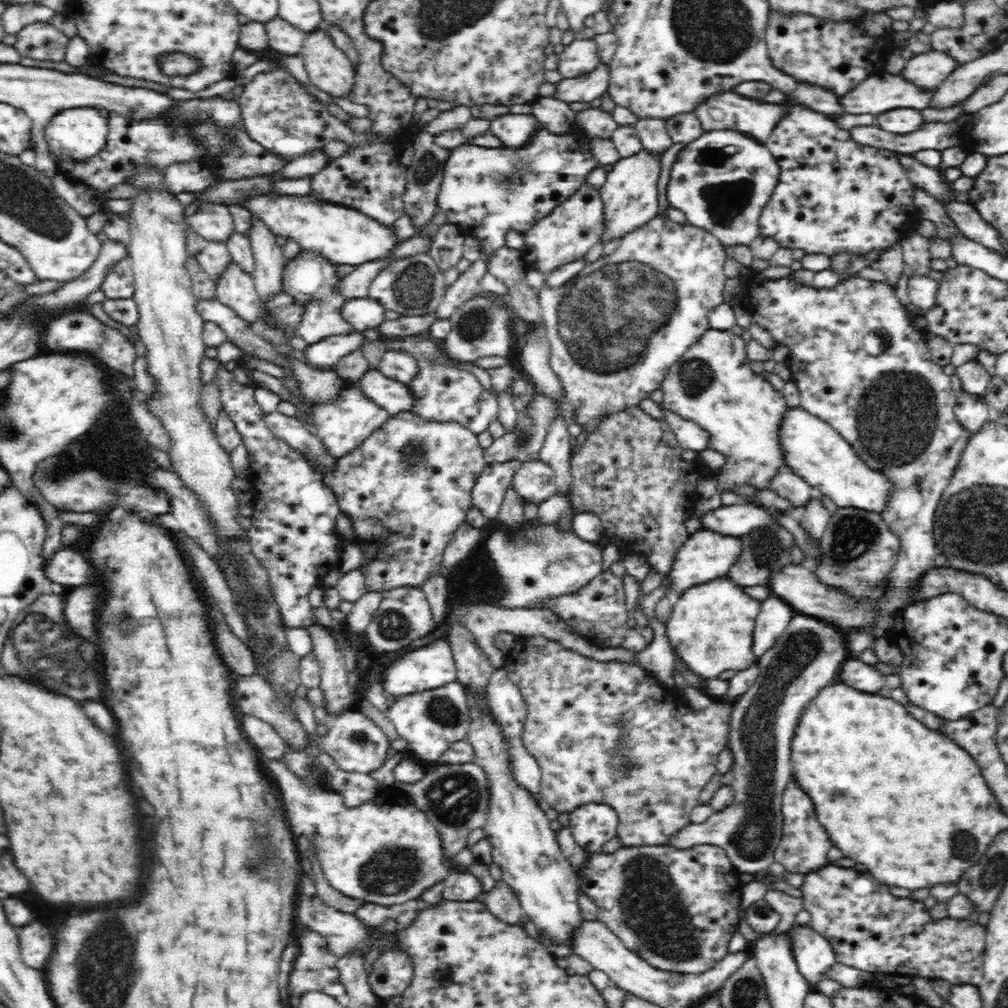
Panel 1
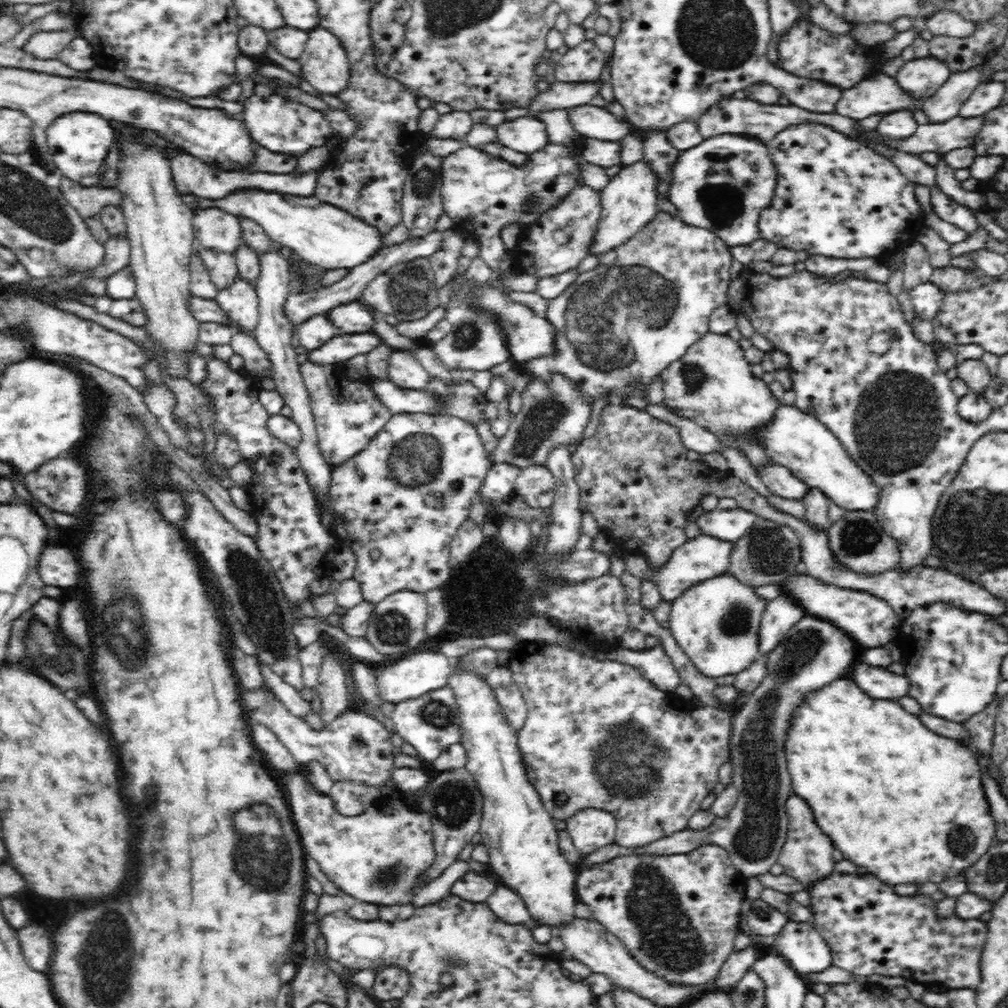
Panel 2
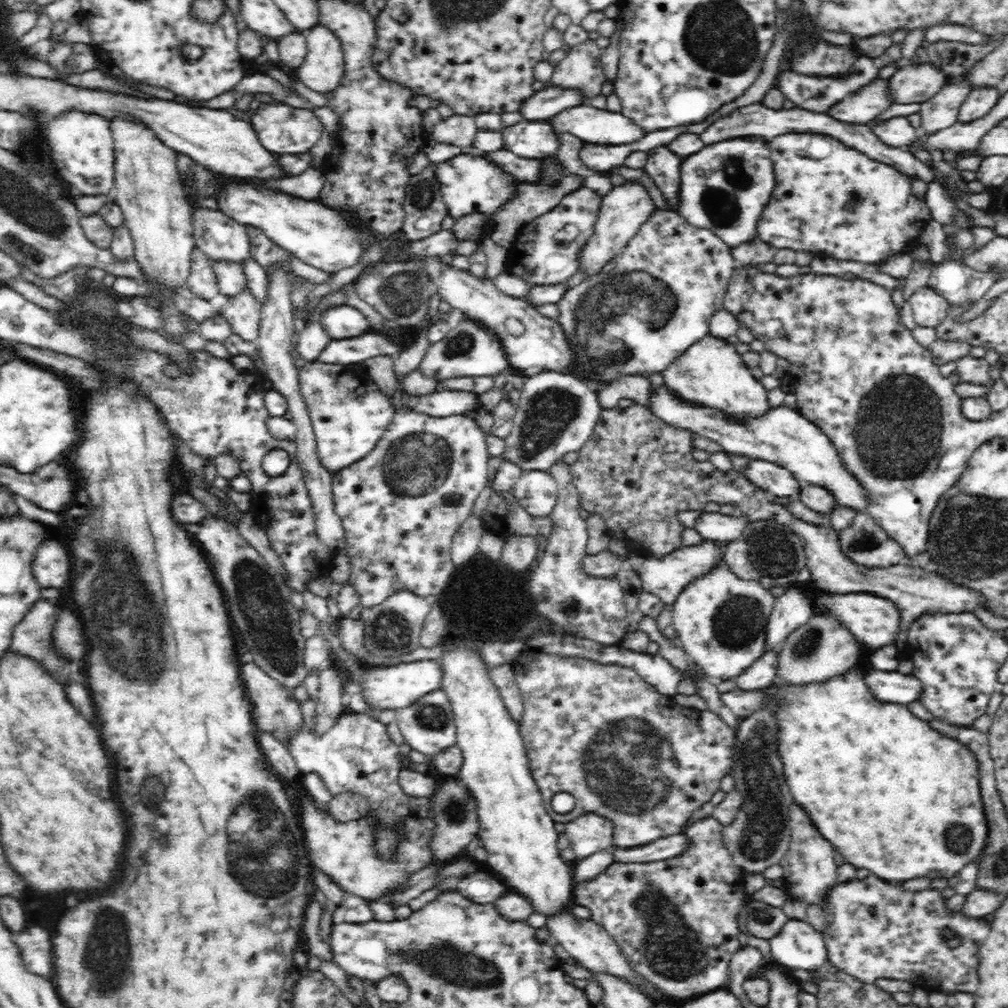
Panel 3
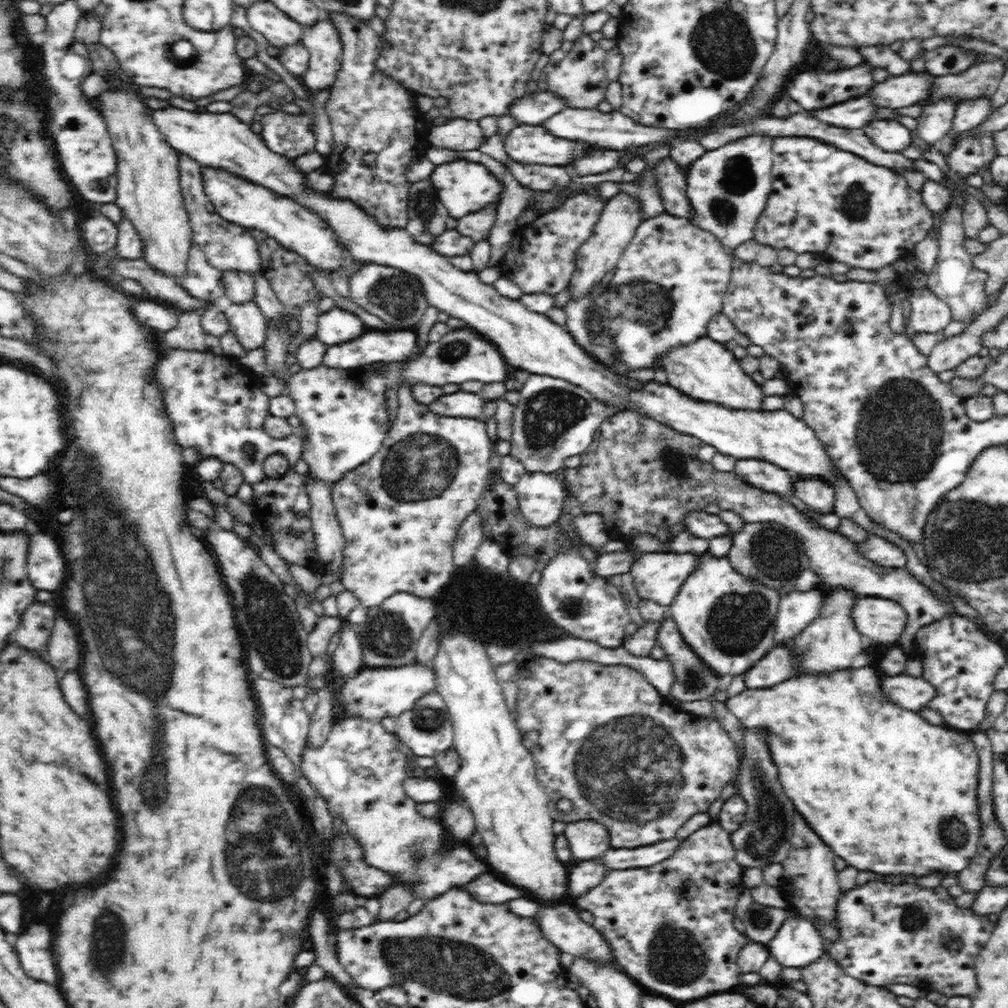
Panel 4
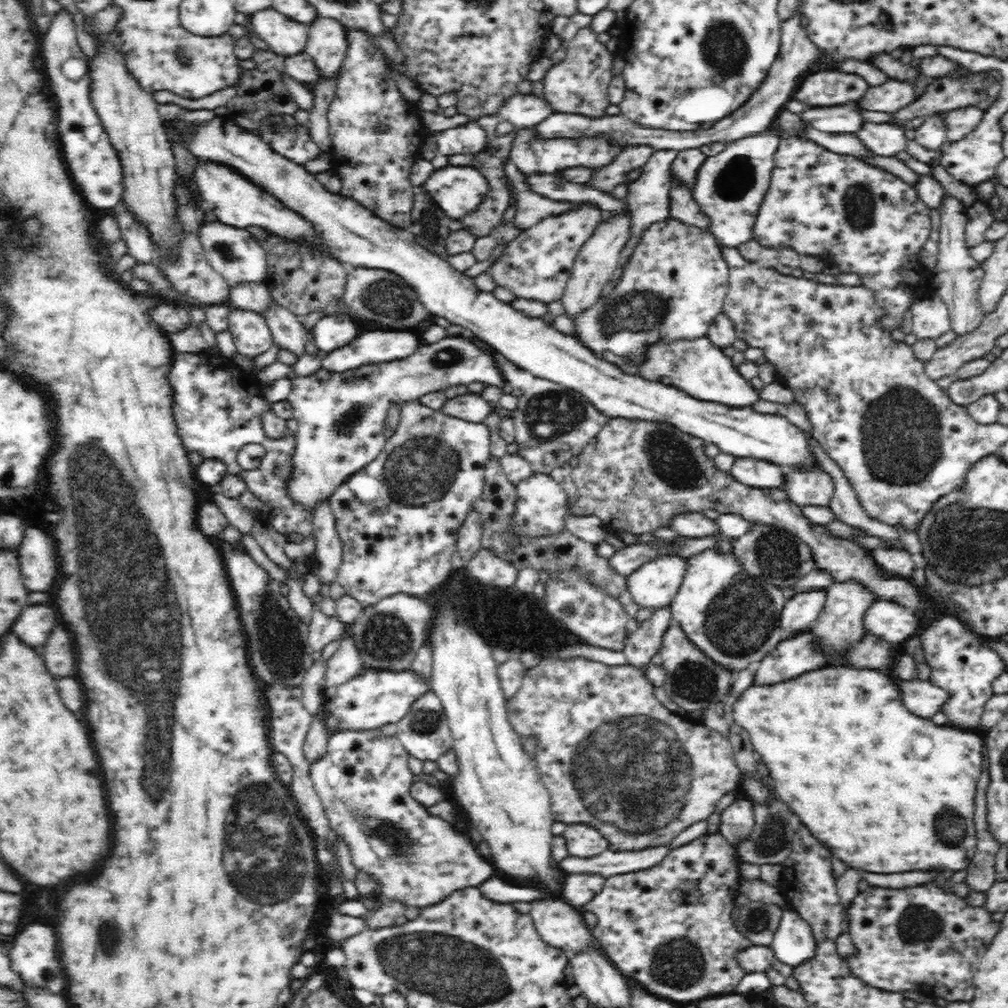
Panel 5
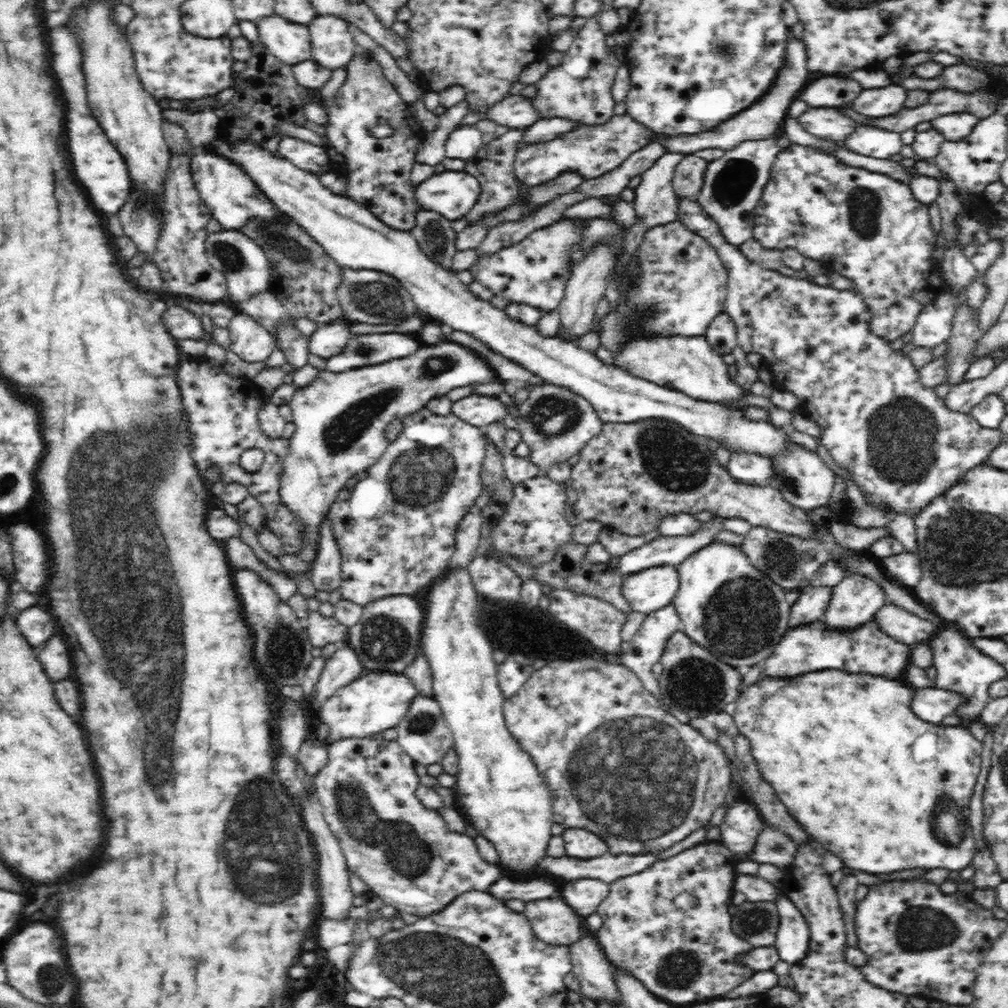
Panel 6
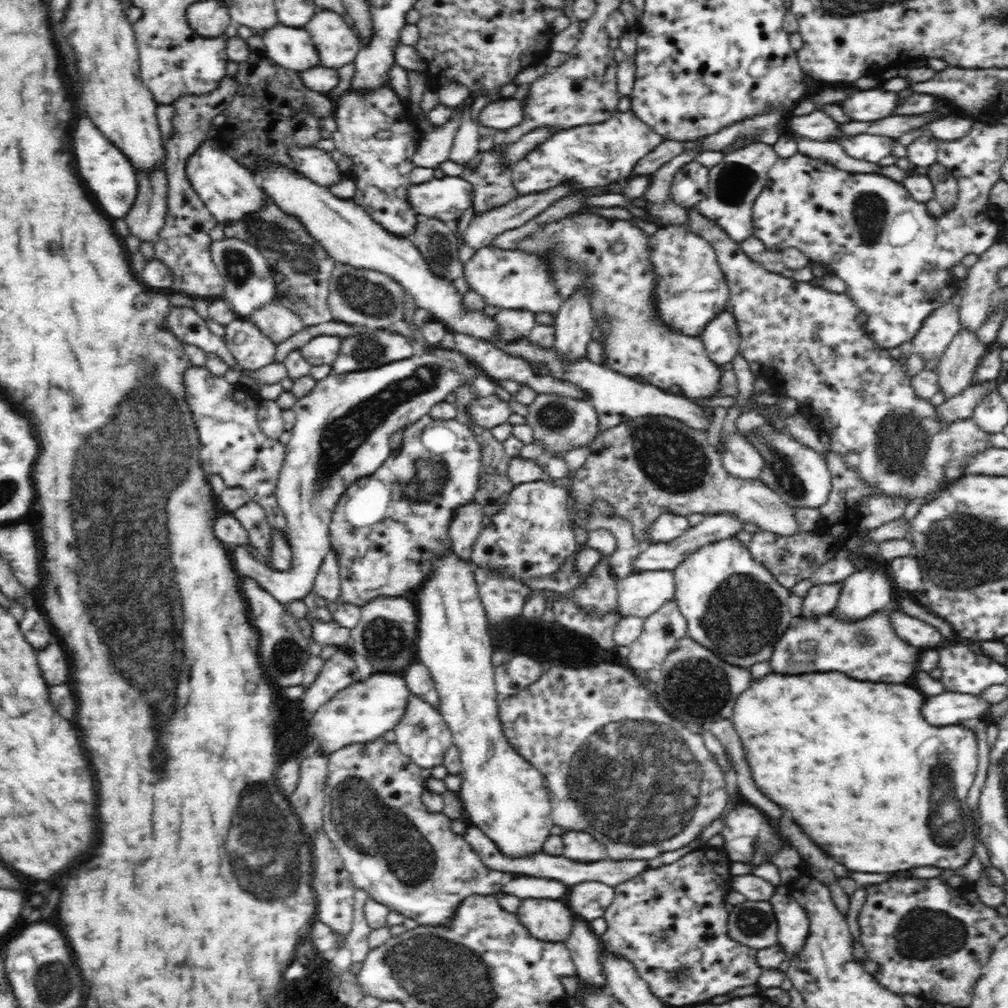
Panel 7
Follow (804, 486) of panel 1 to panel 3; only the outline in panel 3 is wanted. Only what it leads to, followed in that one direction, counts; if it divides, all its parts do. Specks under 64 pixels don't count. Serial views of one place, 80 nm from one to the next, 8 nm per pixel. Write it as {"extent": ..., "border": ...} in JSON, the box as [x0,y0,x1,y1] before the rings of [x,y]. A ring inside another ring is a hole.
{"extent":[742,459,801,497],"border":[[[750,459],[743,469],[742,477],[754,487],[777,497],[798,497],[801,492],[800,482],[794,479],[793,473],[772,462]]]}

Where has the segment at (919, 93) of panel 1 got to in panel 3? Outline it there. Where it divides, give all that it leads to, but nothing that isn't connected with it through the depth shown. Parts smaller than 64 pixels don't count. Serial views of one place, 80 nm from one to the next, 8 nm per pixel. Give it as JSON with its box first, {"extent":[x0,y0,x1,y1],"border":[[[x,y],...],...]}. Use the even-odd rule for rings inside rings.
{"extent":[824,77,891,125],"border":[[[876,77],[858,92],[840,97],[838,100],[842,102],[837,102],[824,114],[845,124],[869,125],[891,105],[886,90],[888,81]]]}

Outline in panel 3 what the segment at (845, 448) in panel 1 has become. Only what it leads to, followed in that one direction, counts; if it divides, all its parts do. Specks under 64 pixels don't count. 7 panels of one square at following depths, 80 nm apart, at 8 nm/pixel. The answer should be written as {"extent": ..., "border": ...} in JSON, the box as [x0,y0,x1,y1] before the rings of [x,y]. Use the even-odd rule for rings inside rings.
{"extent":[648,384,869,511],"border":[[[666,384],[650,386],[648,408],[658,419],[692,434],[700,435],[720,445],[720,451],[728,455],[748,456],[748,459],[772,462],[793,473],[799,482],[814,484],[830,491],[836,503],[854,511],[864,511],[869,496],[859,480],[846,470],[838,451],[829,437],[817,425],[806,419],[798,410],[788,407],[768,409],[762,416],[746,416],[738,420],[723,410],[698,406],[678,398]]]}

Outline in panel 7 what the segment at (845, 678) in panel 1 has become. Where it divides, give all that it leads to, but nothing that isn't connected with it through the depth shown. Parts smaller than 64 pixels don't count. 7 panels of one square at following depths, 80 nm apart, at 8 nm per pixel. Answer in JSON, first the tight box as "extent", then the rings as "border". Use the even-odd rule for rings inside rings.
{"extent":[923,691,991,726],"border":[[[946,691],[935,697],[925,697],[923,715],[930,724],[946,726],[960,724],[964,720],[986,722],[990,709],[991,704],[981,695]]]}

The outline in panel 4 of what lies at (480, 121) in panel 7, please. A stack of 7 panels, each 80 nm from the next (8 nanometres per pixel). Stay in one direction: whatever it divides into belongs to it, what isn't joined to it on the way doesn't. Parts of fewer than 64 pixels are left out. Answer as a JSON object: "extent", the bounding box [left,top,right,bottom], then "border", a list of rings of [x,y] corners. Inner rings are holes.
{"extent":[506,91,566,125],"border":[[[536,91],[517,99],[506,115],[513,117],[518,125],[543,125],[543,123],[566,108],[564,99],[550,91]]]}

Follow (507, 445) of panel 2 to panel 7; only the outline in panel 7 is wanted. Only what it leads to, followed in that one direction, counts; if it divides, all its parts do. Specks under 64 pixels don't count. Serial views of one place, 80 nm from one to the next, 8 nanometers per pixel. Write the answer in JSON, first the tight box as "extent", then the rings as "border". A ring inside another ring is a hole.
{"extent":[524,394,599,458],"border":[[[539,394],[534,403],[528,405],[528,410],[529,414],[527,419],[524,420],[524,423],[528,424],[528,426],[532,428],[535,442],[538,442],[538,444],[544,444],[544,446],[546,446],[548,454],[544,455],[544,458],[549,456],[562,457],[564,452],[568,452],[568,450],[572,448],[578,448],[578,446],[586,444],[590,438],[594,438],[594,436],[598,434],[599,414],[598,411],[595,410],[595,406],[590,400],[584,401],[560,397],[558,395]]]}

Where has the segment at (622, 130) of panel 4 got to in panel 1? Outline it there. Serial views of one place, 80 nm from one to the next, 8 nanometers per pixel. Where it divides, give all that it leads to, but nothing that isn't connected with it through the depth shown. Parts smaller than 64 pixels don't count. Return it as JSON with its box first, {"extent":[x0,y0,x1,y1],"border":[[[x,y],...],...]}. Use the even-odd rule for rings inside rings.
{"extent":[575,106,620,139],"border":[[[590,106],[576,111],[575,120],[580,131],[590,138],[610,139],[620,128],[610,112]]]}

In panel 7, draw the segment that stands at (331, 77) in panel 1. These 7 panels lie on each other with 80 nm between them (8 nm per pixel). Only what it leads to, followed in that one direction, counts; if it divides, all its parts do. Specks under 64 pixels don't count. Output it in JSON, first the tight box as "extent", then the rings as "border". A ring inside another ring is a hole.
{"extent":[304,10,362,70],"border":[[[318,10],[304,29],[311,36],[323,67],[341,70],[354,64],[362,50],[352,28],[332,10]]]}

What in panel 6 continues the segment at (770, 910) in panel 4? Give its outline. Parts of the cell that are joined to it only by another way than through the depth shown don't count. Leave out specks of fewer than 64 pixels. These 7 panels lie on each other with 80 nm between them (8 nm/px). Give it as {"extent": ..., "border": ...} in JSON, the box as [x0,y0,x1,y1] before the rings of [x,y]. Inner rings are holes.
{"extent":[731,901,779,948],"border":[[[744,901],[731,915],[734,934],[755,948],[775,945],[779,927],[777,905],[772,902]]]}

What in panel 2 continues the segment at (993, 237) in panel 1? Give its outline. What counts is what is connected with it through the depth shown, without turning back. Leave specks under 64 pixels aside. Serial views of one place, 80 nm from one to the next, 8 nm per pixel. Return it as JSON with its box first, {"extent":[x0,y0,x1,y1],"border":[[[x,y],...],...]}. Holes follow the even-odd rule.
{"extent":[930,187,980,234],"border":[[[930,187],[930,203],[932,211],[938,215],[938,218],[944,219],[963,231],[973,234],[980,230],[976,218],[972,215],[972,209],[954,202],[947,194],[944,194],[940,188]]]}

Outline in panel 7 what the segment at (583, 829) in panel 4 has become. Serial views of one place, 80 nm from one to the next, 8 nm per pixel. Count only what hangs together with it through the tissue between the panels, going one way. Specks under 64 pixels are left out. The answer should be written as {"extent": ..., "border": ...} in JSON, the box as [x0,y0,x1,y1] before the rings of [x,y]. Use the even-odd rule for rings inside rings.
{"extent":[564,832,608,862],"border":[[[565,832],[564,856],[576,862],[598,862],[598,860],[608,859],[604,844],[596,842],[590,834],[586,832]]]}

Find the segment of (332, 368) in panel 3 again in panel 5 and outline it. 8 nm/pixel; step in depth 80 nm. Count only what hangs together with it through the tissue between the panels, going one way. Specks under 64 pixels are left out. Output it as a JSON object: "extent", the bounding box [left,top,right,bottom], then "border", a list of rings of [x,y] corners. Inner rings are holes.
{"extent":[287,337,507,512],"border":[[[444,337],[434,344],[421,344],[408,358],[392,362],[361,366],[346,372],[332,372],[321,368],[306,377],[291,380],[292,388],[287,401],[292,405],[293,419],[298,423],[294,439],[294,453],[290,456],[293,472],[287,483],[287,496],[295,505],[313,512],[318,504],[329,504],[338,486],[346,482],[356,472],[372,464],[384,450],[382,431],[384,420],[392,404],[405,405],[408,401],[420,402],[426,393],[445,391],[450,386],[468,385],[482,382],[498,388],[507,387],[500,367],[496,365],[490,349],[482,350],[476,343],[462,337]]]}

